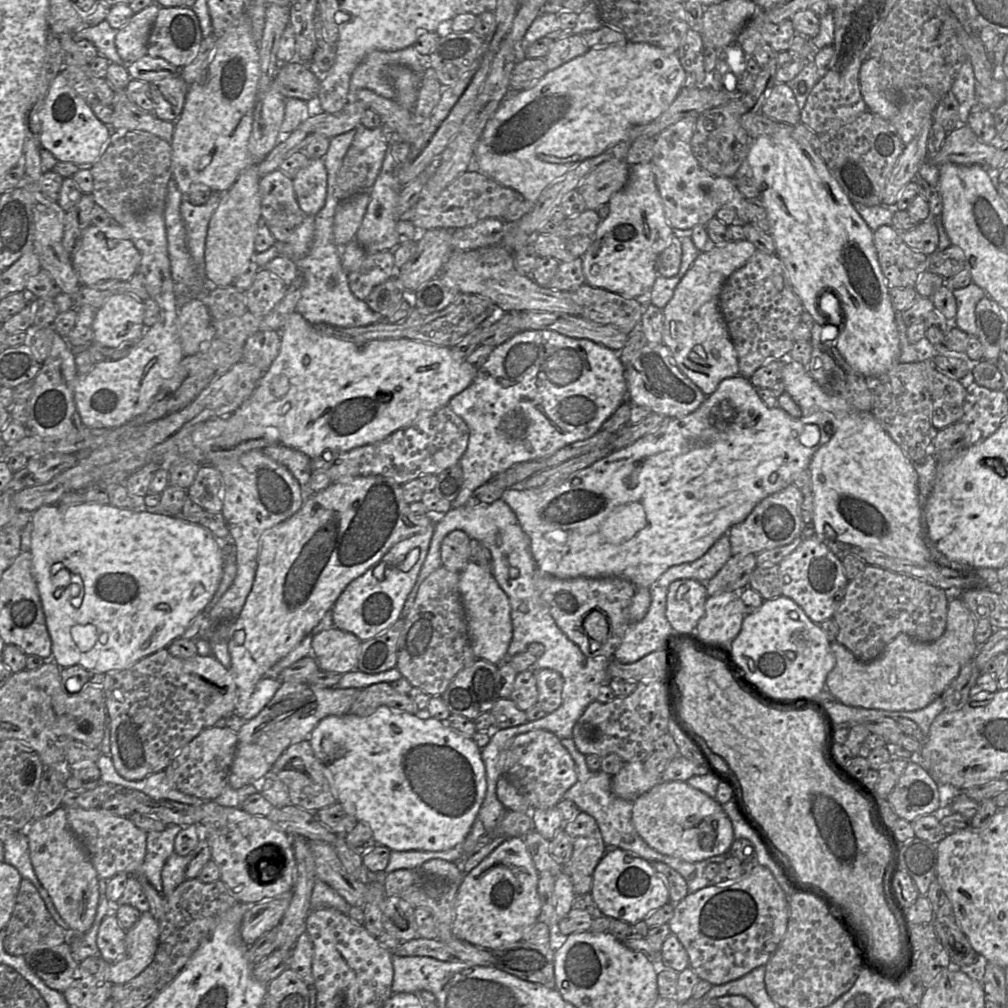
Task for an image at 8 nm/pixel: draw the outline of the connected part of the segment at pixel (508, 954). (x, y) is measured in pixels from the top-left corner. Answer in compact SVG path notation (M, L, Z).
M522 939L519 942L490 951L495 957L495 967L499 970L528 982L539 983L549 989L556 988L554 975L555 950L550 948L549 943L534 945Z

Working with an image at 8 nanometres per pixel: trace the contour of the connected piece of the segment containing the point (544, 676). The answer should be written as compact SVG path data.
M547 668L533 672L538 689L536 705L539 705L546 714L552 713L562 703L563 677L560 673Z

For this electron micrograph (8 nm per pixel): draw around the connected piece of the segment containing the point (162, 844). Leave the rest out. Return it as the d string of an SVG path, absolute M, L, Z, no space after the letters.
M167 825L163 831L147 833L146 854L142 864L142 872L149 883L162 892L161 873L169 856L174 852L174 840L184 827L179 825Z

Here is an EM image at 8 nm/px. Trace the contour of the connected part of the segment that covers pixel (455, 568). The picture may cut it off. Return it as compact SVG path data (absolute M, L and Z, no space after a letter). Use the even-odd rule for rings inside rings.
M462 530L450 532L441 544L442 566L453 572L461 572L470 562L469 535Z

